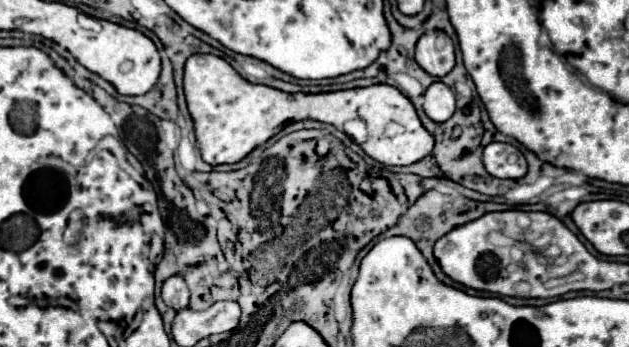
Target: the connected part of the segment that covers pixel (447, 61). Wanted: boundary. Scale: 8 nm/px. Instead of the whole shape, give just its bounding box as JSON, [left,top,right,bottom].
[415,30,455,78]

